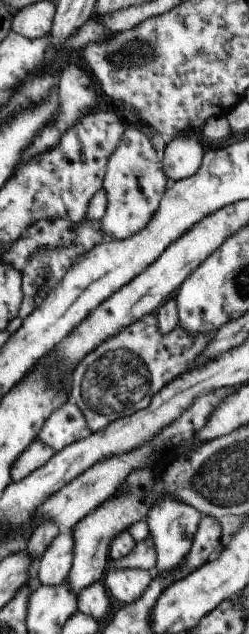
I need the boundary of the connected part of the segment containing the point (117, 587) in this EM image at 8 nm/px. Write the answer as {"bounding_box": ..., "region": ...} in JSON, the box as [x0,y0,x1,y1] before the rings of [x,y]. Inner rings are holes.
{"bounding_box":[102,568,152,604],"region":[[[110,568],[105,573],[102,582],[116,601],[127,604],[138,599],[151,579],[152,571],[134,568]]]}

